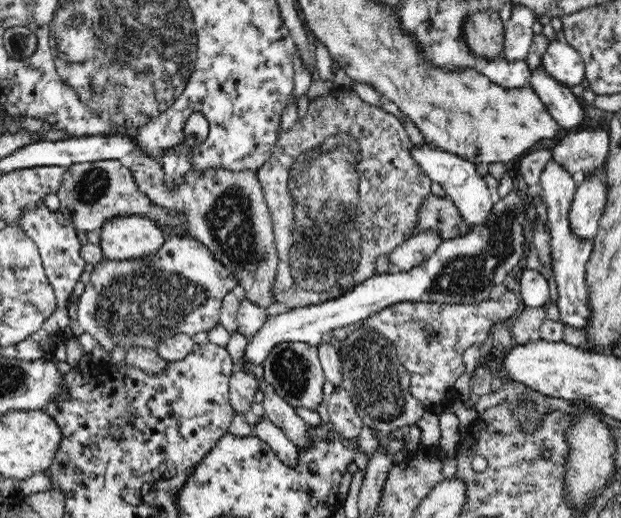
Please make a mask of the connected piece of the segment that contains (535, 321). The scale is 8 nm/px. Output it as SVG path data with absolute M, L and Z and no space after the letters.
M545 305L539 308L521 307L519 316L515 318L511 326L512 340L515 344L541 340L539 328L544 320L547 320L547 308Z

